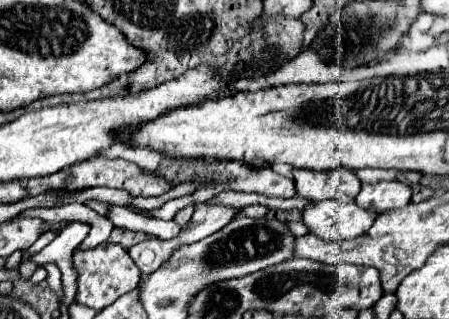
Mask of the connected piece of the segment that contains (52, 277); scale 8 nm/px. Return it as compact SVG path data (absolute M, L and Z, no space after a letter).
M47 263L43 265L47 269L47 283L49 287L57 293L57 295L63 295L63 281L61 281L61 271L55 263Z

